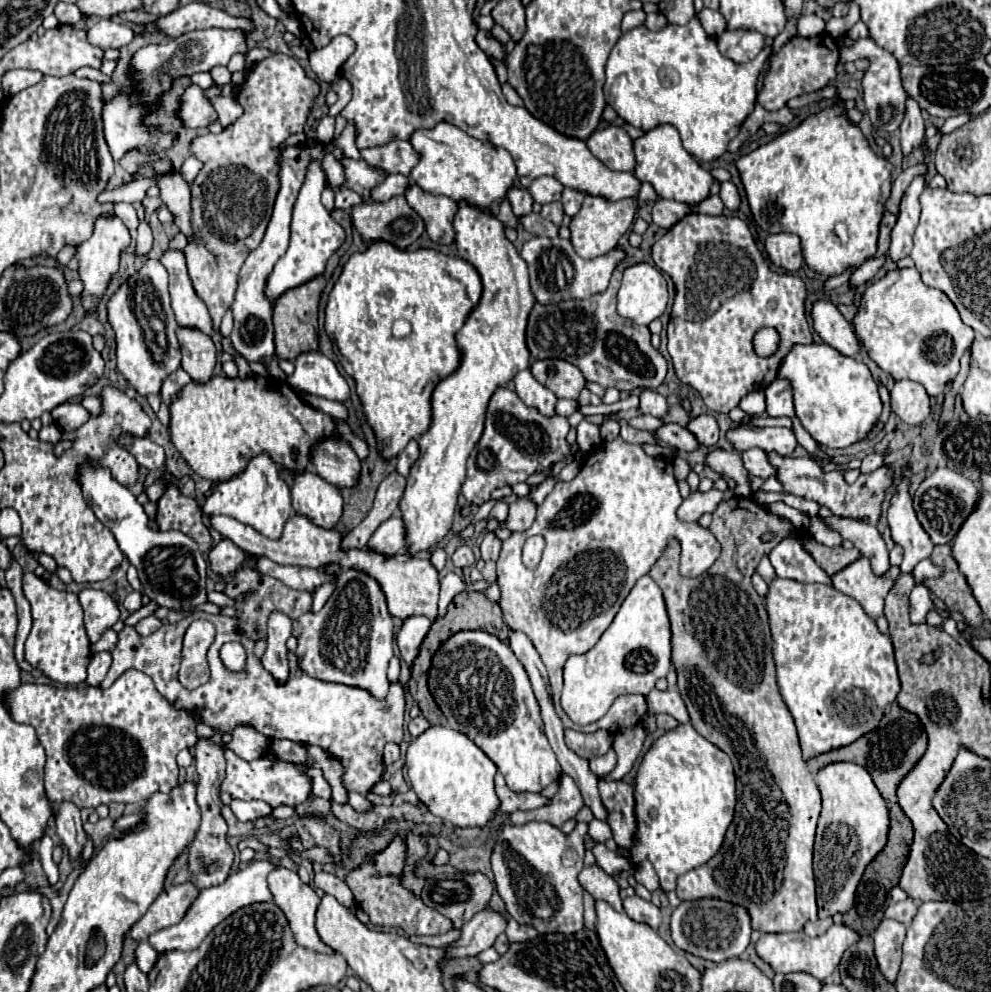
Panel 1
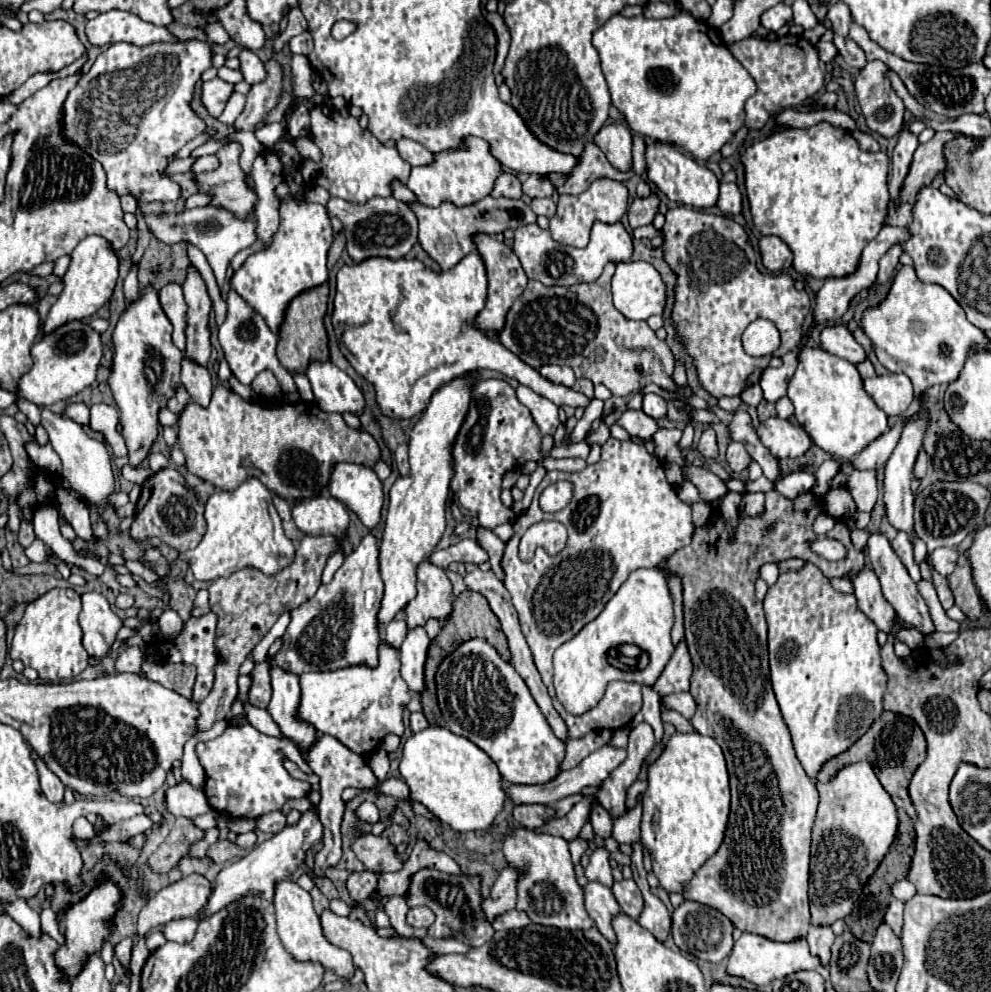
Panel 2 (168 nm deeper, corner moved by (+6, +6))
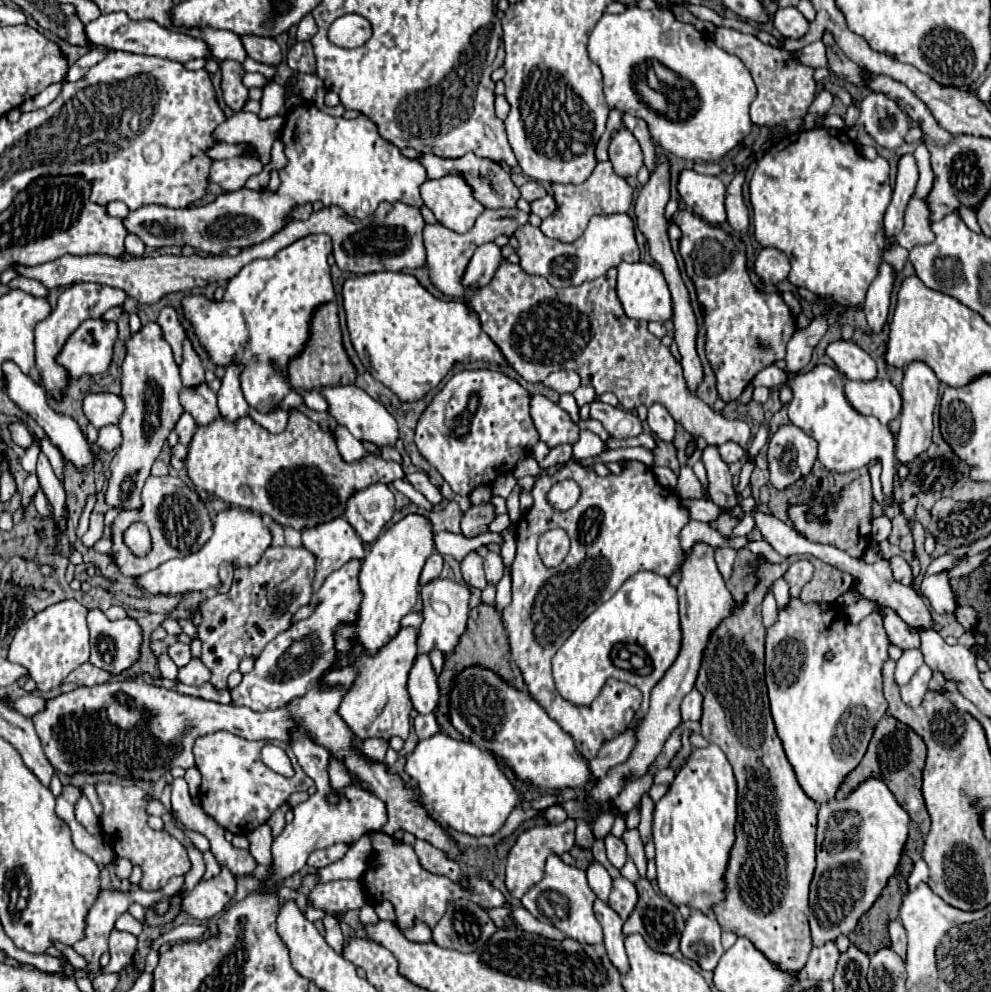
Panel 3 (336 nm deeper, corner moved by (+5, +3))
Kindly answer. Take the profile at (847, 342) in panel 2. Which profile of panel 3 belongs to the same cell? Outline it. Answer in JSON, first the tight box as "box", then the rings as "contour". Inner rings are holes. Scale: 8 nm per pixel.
{"box":[826,342,876,380],"contour":[[[832,342],[826,354],[836,362],[838,370],[848,380],[874,380],[876,378],[876,362],[856,344],[852,342]]]}

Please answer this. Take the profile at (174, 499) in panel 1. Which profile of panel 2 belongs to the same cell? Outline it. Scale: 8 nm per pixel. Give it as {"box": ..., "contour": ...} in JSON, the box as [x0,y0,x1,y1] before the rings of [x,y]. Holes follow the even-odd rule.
{"box":[131,467,205,553],"contour":[[[165,467],[151,475],[141,491],[141,499],[137,503],[137,515],[131,525],[131,537],[135,541],[145,541],[147,537],[159,537],[165,545],[177,549],[179,553],[195,549],[205,535],[205,519],[203,519],[203,501],[199,495],[185,483],[175,467]]]}

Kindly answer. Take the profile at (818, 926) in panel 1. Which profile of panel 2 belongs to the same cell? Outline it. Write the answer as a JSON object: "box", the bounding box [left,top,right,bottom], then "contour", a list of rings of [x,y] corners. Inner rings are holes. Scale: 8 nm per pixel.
{"box":[807,925,835,965],"contour":[[[811,925],[807,931],[809,949],[811,949],[811,953],[819,955],[823,965],[829,963],[829,947],[831,947],[833,939],[835,939],[835,935],[829,925]]]}

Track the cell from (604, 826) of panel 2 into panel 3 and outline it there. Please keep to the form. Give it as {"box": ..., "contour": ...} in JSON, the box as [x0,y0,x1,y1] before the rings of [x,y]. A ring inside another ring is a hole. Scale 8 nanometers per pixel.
{"box":[606,834,626,870],"contour":[[[612,834],[606,836],[606,850],[608,850],[608,860],[612,866],[616,866],[618,870],[626,864],[626,844],[620,838],[614,838]]]}

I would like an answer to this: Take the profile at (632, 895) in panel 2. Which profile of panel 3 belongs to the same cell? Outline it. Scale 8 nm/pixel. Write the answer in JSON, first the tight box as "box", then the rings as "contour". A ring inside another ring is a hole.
{"box":[608,876,638,920],"contour":[[[622,876],[616,878],[616,880],[614,880],[614,888],[612,888],[612,892],[610,892],[610,898],[608,898],[608,906],[610,906],[614,912],[618,912],[618,916],[620,916],[622,920],[626,920],[626,918],[630,916],[632,908],[636,906],[636,902],[638,902],[636,886],[634,886],[630,880],[622,878]]]}

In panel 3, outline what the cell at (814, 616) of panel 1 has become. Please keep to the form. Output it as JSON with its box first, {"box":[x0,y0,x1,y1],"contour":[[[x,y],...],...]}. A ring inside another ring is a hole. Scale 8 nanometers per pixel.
{"box":[766,560,890,804],"contour":[[[798,560],[790,564],[784,580],[790,586],[794,600],[786,610],[780,610],[778,620],[766,634],[766,686],[770,698],[770,712],[782,742],[784,754],[796,774],[796,780],[804,794],[816,804],[830,802],[842,786],[846,774],[850,774],[868,750],[868,742],[878,720],[884,716],[888,702],[882,696],[882,666],[890,660],[890,640],[882,626],[880,612],[870,612],[862,622],[848,624],[836,610],[824,612],[816,604],[804,604],[798,596],[802,586],[812,578],[812,564]],[[832,650],[834,660],[826,662],[824,654]]]}

